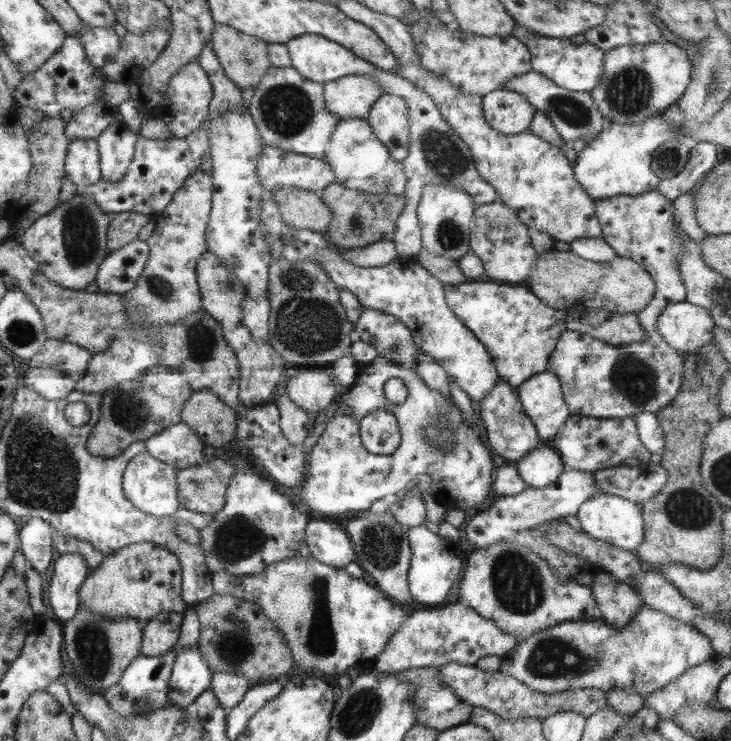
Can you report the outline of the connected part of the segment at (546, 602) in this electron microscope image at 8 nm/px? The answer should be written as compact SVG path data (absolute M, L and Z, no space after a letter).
M513 539L495 542L484 549L474 549L464 563L460 601L510 636L524 640L562 622L600 618L601 612L590 587L558 579L546 560Z

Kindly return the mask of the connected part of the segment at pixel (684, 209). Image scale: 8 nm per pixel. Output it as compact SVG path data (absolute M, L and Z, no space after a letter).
M693 191L681 194L674 199L673 221L681 232L685 232L694 242L701 243L707 234L698 224L695 214L695 195Z

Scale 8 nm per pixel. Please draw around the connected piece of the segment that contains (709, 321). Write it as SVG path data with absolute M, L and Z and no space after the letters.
M688 301L670 303L659 314L657 323L664 340L684 355L713 342L715 322L710 311Z

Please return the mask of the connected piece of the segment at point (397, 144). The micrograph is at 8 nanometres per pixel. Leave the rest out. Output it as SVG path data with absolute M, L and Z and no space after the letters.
M384 94L366 117L376 138L397 161L403 161L409 153L410 123L407 110L402 98L394 94Z

